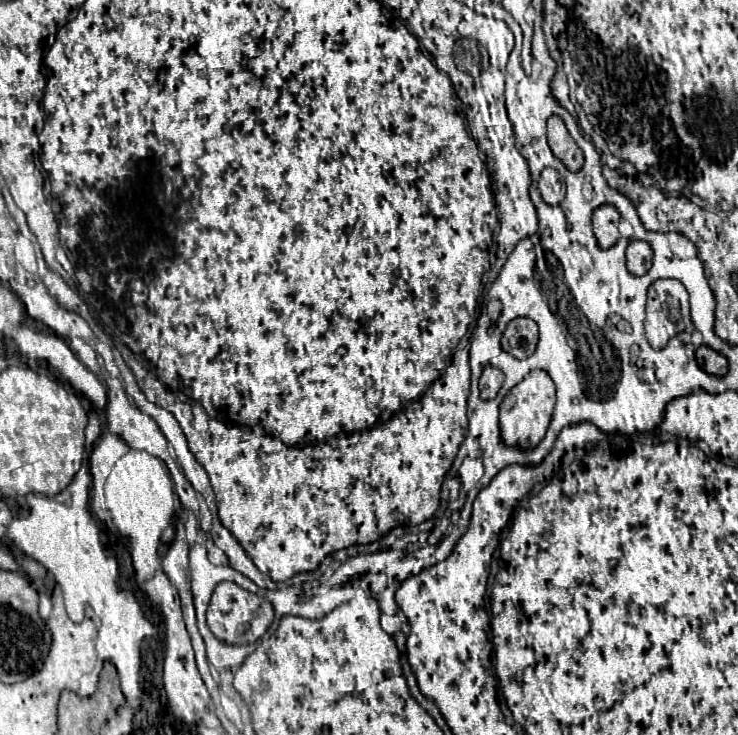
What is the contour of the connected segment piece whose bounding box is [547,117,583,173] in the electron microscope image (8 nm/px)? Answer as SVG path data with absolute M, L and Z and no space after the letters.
M551 117L547 121L547 139L553 155L563 161L563 165L571 171L577 173L583 167L583 153L571 139L567 127L559 117Z

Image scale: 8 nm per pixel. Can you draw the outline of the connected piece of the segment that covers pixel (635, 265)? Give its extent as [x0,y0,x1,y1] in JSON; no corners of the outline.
[627,241,653,275]

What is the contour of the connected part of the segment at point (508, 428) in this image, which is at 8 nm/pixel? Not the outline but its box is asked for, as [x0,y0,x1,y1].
[499,369,555,449]

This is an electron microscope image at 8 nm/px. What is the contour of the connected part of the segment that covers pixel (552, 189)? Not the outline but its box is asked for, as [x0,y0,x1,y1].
[537,169,565,205]

